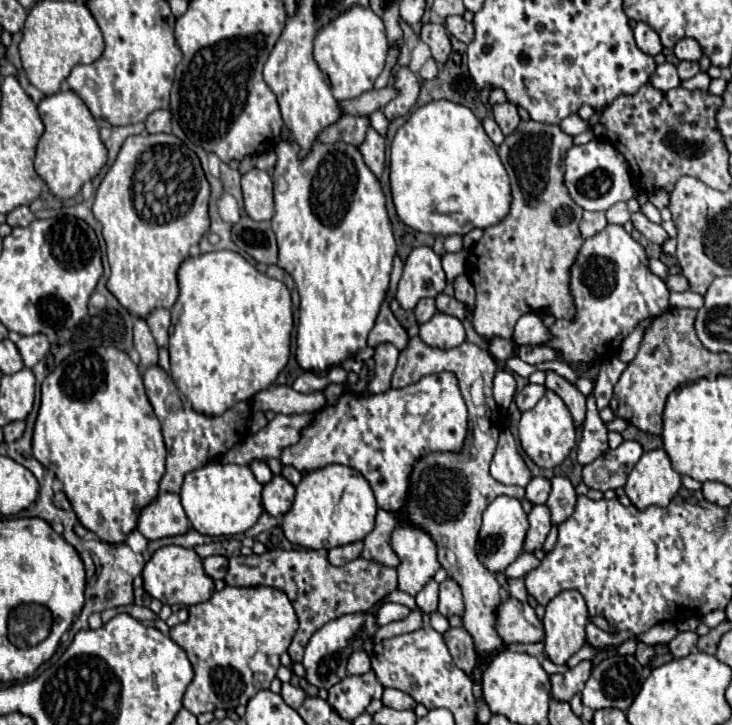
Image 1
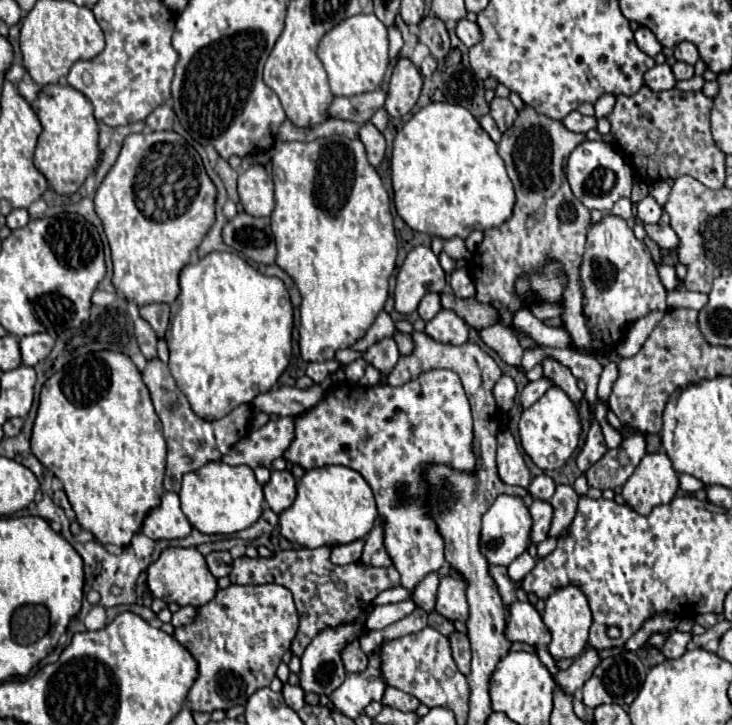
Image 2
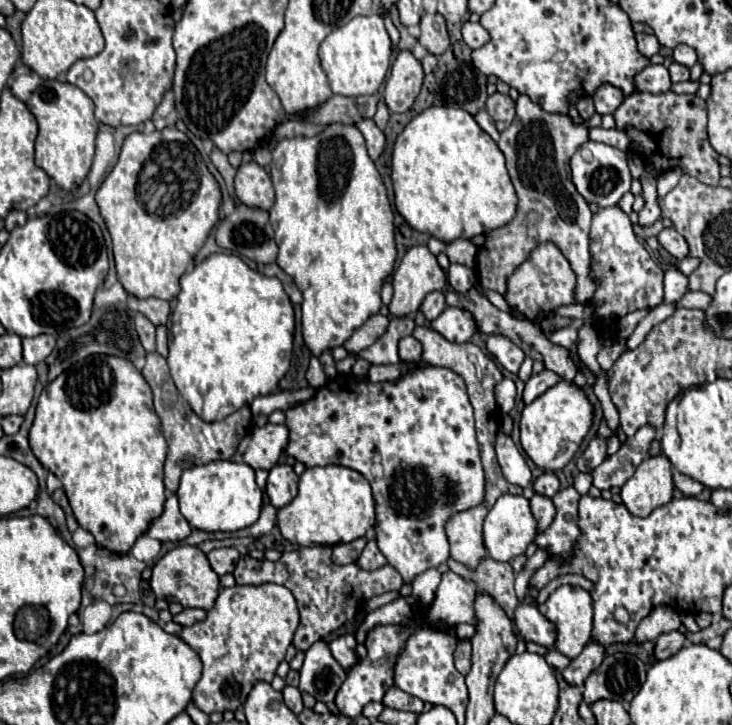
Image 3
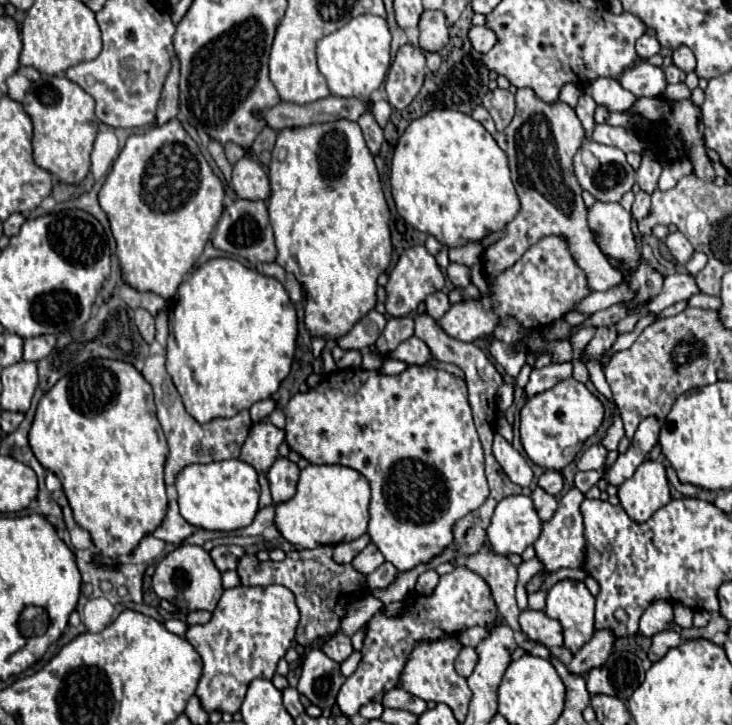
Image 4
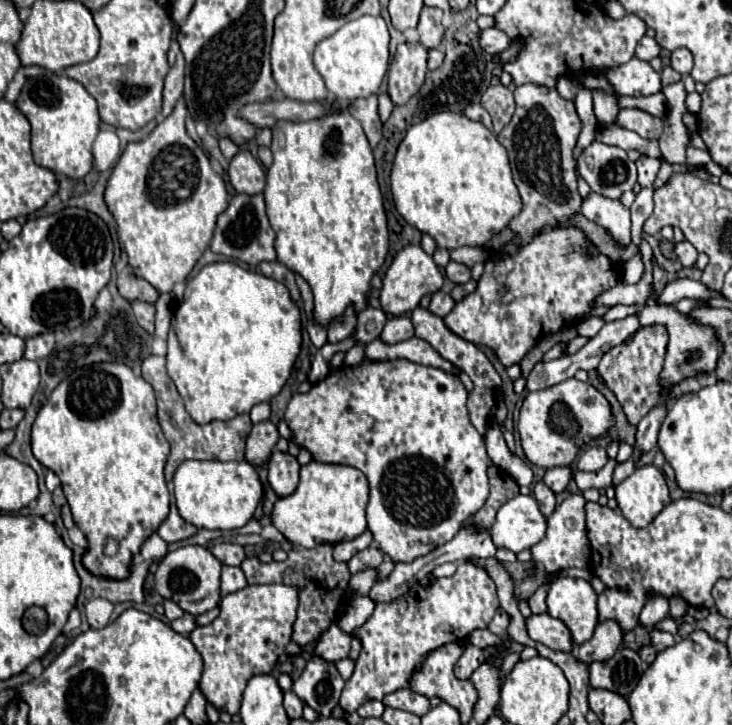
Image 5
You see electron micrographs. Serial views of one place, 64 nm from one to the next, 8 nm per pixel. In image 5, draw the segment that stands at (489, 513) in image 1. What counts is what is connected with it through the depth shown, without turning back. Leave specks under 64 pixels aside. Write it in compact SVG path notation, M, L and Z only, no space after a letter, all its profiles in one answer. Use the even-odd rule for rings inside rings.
M518 494L500 506L490 536L496 548L506 548L518 554L540 542L544 528L546 518L538 510L534 496Z

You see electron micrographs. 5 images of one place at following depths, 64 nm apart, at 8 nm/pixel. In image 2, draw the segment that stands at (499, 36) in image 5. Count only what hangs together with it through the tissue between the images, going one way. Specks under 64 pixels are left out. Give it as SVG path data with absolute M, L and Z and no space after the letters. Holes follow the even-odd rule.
M466 18L456 22L456 36L466 44L466 46L474 46L476 42L480 42L480 28L476 22L468 22Z

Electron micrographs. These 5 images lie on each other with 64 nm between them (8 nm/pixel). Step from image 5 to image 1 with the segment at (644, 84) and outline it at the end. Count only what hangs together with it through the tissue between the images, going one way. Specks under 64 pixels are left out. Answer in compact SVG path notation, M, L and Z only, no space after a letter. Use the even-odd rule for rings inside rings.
M664 62L662 66L656 68L656 72L652 74L652 86L660 88L660 90L672 90L672 88L680 88L682 80L678 76L678 70L674 64Z

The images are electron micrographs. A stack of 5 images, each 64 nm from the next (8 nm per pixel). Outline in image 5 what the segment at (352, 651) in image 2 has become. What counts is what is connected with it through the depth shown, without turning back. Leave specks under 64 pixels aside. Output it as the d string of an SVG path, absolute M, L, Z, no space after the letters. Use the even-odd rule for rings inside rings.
M336 624L324 636L320 636L316 644L316 654L324 656L328 662L338 662L342 658L348 658L350 654L350 634L342 632Z

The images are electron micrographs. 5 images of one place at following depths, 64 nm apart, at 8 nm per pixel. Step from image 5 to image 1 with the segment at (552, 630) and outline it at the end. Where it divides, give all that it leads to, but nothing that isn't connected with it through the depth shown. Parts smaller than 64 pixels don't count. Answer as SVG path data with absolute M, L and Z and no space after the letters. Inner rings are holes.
M512 596L504 598L496 606L494 620L496 632L506 644L544 640L542 622L536 618L536 612L528 602L520 602Z

